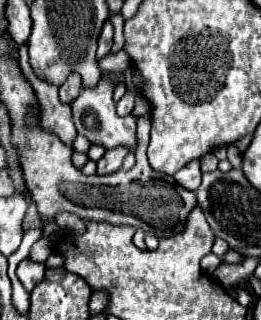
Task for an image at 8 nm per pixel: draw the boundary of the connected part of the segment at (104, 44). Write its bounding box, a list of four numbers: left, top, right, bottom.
[98,21,114,59]

